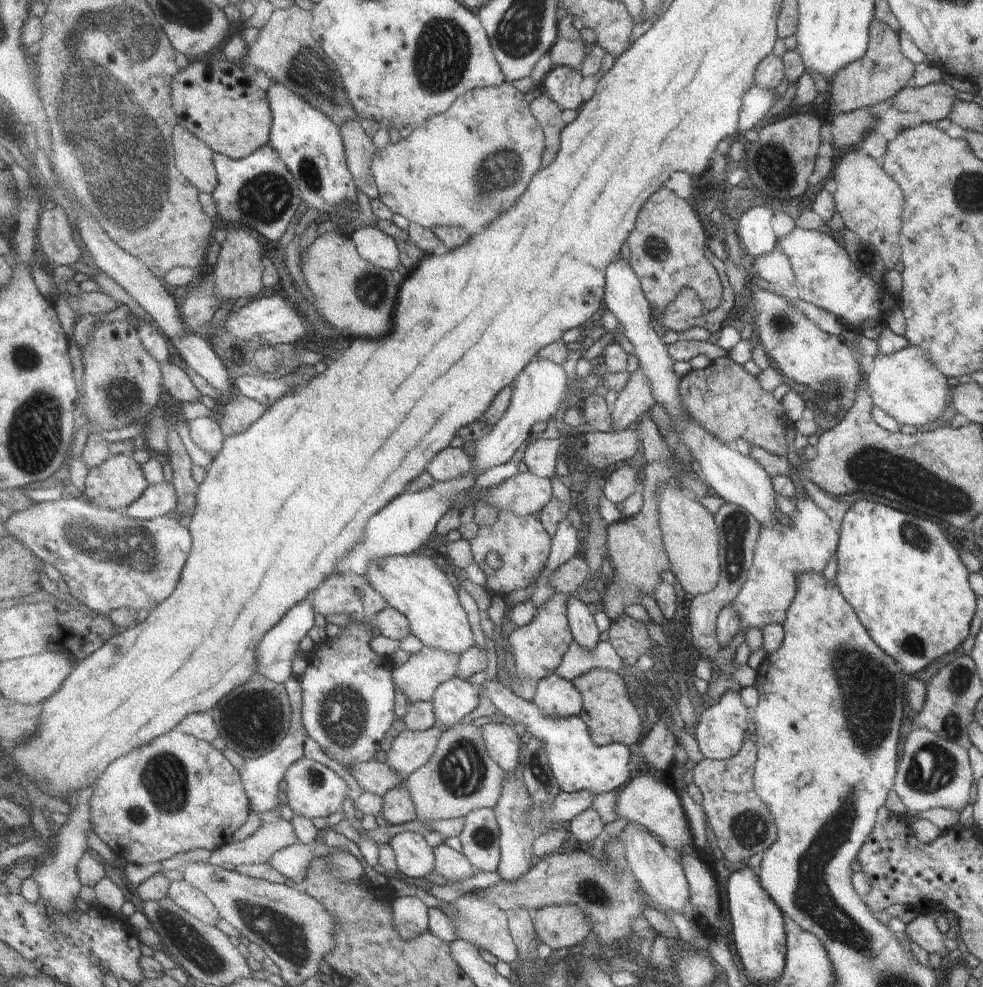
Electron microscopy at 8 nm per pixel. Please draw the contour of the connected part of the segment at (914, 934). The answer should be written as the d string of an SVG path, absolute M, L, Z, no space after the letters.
M932 914L917 915L911 919L905 924L903 934L907 940L915 942L921 950L927 953L935 952L941 958L947 956L948 951L943 946L944 935L935 928Z

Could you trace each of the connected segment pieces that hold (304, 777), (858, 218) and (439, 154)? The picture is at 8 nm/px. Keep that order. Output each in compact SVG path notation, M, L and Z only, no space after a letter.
M300 758L288 768L286 774L286 793L288 805L293 812L306 816L307 818L317 818L317 816L331 816L335 812L341 812L345 798L354 797L354 793L349 789L349 784L331 768L320 764L311 758Z
M862 149L845 152L837 166L831 170L835 181L835 191L831 194L834 209L848 228L868 245L873 246L880 256L883 266L888 270L899 260L899 228L903 210L904 196L901 188L889 178L880 165Z
M505 82L501 86L466 92L457 99L453 108L449 108L449 112L415 129L406 139L396 144L389 142L382 149L377 148L372 170L382 196L379 199L409 223L430 229L461 227L469 234L477 234L497 216L501 216L501 212L509 210L521 194L525 194L533 176L545 167L542 160L545 147L544 128L533 116L530 104L513 83Z

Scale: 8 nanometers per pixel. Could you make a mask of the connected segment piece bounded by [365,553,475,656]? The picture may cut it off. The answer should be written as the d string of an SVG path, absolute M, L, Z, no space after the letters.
M411 553L377 559L369 563L365 578L387 599L389 606L408 616L412 634L423 645L461 656L475 644L469 614L461 606L461 600L437 556Z

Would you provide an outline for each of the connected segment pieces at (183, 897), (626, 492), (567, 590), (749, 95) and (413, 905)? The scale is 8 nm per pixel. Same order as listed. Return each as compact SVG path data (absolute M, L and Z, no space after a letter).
M185 879L173 881L170 884L168 896L183 910L189 911L208 925L217 924L220 918L218 908L209 900L209 897Z
M626 464L618 467L607 476L603 480L602 487L606 497L615 504L625 502L635 493L643 494L645 492L644 484L639 480L637 470Z
M577 554L569 562L555 569L550 576L555 594L577 594L577 588L590 578L590 566L582 554Z
M753 84L743 96L743 106L740 107L740 132L753 129L759 124L763 115L771 108L775 90L769 91Z
M416 896L397 897L391 904L397 925L405 932L403 938L415 940L417 932L427 930L427 904Z

